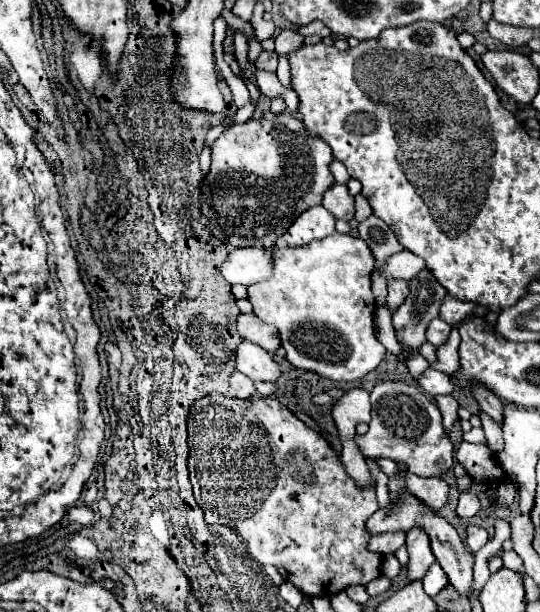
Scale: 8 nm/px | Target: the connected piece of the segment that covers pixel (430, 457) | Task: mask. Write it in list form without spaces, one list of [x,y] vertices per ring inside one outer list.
[[[381,382],[371,392],[373,418],[367,434],[355,434],[355,442],[365,458],[391,458],[405,462],[411,474],[423,478],[439,478],[453,466],[453,444],[443,430],[437,404],[427,398],[421,388],[405,382]]]

